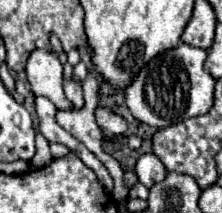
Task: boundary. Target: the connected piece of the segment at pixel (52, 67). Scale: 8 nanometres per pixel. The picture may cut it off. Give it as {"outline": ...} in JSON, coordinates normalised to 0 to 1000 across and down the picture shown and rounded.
{"outline":[[[144,235],[117,291],[117,357],[162,451],[207,451],[270,516],[315,516],[284,423],[284,305],[252,272],[252,244]]]}

